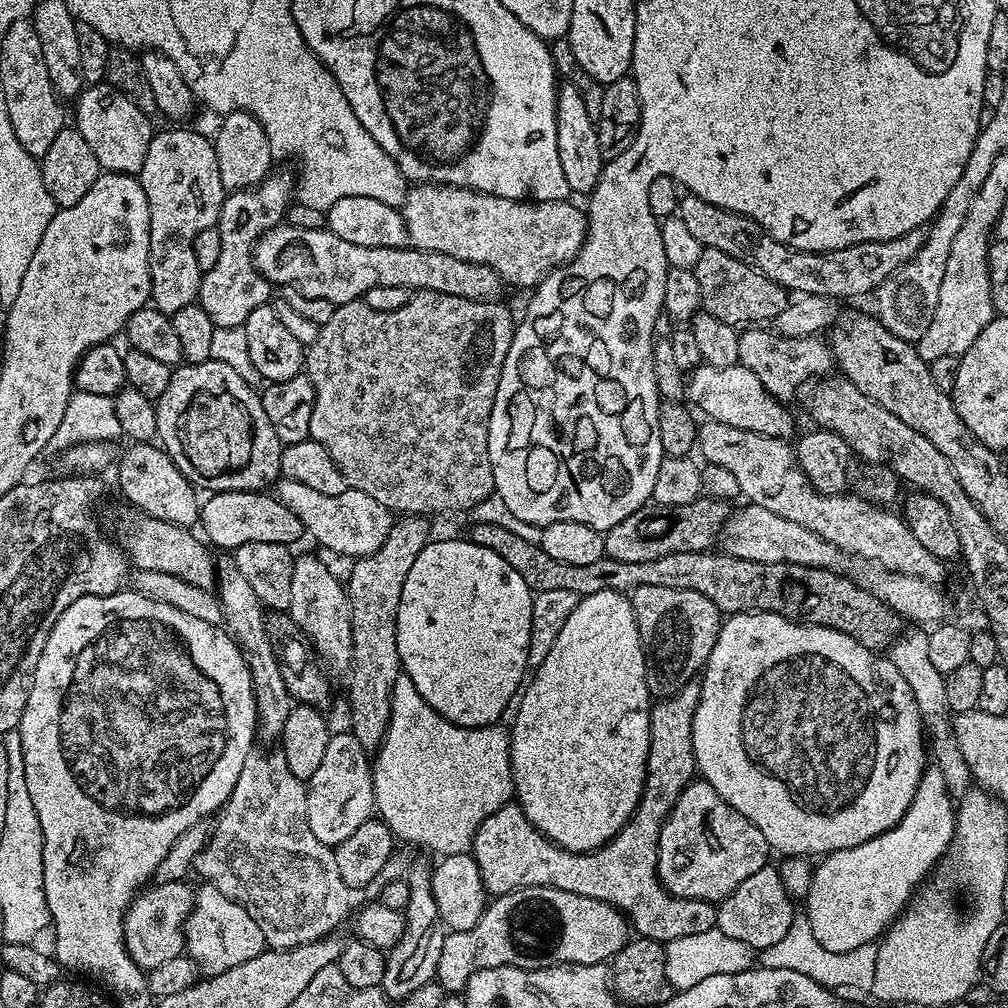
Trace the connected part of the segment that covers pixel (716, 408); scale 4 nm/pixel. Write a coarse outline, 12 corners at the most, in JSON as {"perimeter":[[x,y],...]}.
{"perimeter":[[702,362],[687,377],[697,413],[788,438],[789,405],[742,363]]}

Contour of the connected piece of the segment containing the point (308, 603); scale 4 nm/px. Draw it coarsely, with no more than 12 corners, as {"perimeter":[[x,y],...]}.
{"perimeter":[[297,555],[288,614],[330,670],[347,671],[347,587]]}

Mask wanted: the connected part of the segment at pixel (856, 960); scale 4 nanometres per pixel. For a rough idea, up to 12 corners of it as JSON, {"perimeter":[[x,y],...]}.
{"perimeter":[[805,915],[759,951],[763,968],[826,988],[869,991],[877,943],[845,952],[818,942]]}

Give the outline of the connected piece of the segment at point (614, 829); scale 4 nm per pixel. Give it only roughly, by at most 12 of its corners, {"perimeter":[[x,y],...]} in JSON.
{"perimeter":[[579,597],[510,724],[515,803],[593,852],[638,806],[631,599]]}

